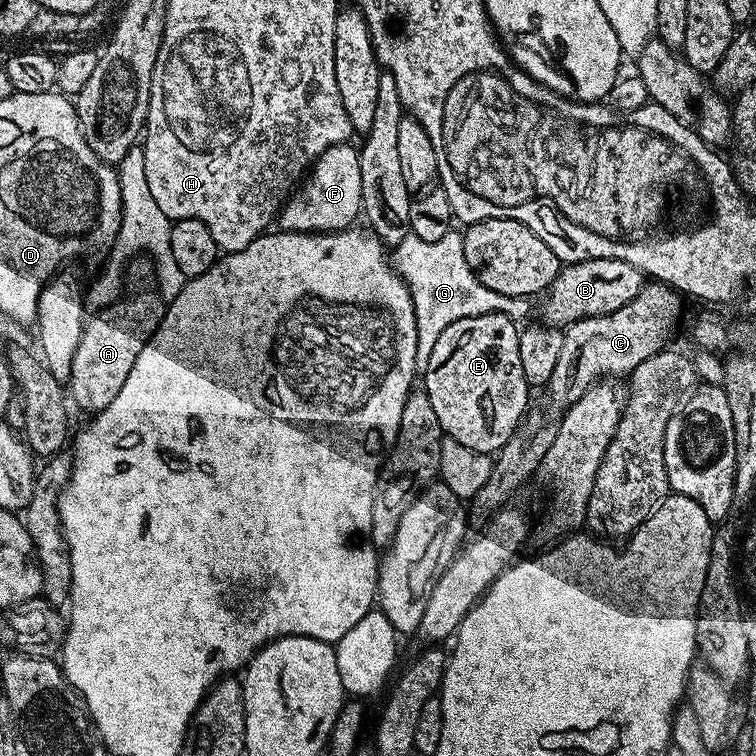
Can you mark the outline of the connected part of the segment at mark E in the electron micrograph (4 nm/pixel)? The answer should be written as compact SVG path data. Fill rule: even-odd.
M497 312L462 318L442 330L438 342L434 342L434 350L430 350L430 358L422 366L422 391L434 405L434 414L438 414L445 436L462 442L462 446L470 446L475 452L495 454L521 427L520 419L528 408L530 389L526 374L522 374L522 358L518 355L520 334L517 321Z

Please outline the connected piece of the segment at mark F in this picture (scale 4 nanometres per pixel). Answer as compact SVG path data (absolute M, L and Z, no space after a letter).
M345 142L330 146L316 159L306 179L284 202L278 217L279 227L283 231L341 232L357 223L362 212L362 170L360 153L350 145Z

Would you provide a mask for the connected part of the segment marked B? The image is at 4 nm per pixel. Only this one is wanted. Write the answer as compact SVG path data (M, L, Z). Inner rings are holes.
M594 258L577 264L564 264L550 291L543 297L543 323L548 326L567 326L585 316L608 316L626 306L626 302L636 297L645 283L645 273L639 272L625 260Z

